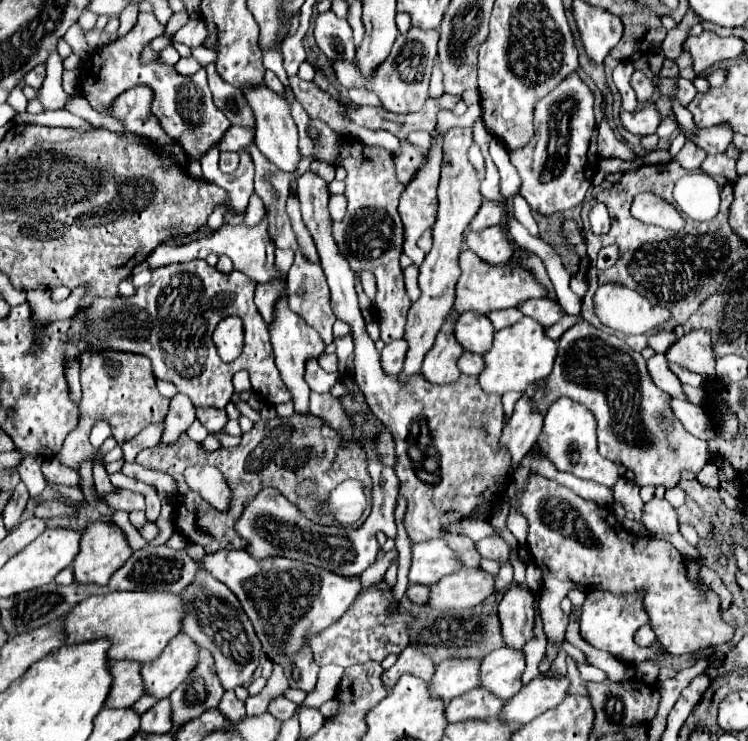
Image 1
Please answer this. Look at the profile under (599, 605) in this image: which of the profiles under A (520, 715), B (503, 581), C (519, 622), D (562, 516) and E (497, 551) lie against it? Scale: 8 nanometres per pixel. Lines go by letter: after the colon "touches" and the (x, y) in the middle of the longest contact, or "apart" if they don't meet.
A: apart
B: apart
C: apart
D: touches (627, 593)
E: apart

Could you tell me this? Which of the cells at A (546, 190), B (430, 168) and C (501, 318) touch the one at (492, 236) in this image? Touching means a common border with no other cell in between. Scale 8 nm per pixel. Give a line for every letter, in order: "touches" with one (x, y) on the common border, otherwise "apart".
A: apart
B: apart
C: apart

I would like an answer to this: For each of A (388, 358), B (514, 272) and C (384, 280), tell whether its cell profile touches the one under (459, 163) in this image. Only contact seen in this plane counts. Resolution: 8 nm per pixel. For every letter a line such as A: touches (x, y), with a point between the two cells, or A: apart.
A: touches (404, 354)
B: touches (457, 280)
C: touches (407, 320)

